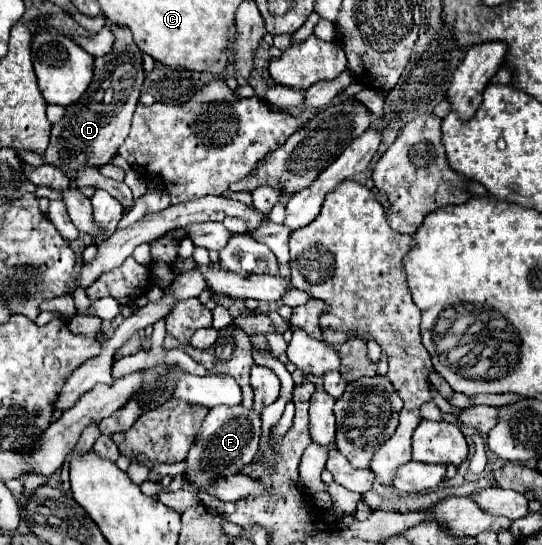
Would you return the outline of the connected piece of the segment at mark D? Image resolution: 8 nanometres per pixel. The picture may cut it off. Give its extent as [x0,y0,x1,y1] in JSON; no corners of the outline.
[44,23,146,181]

